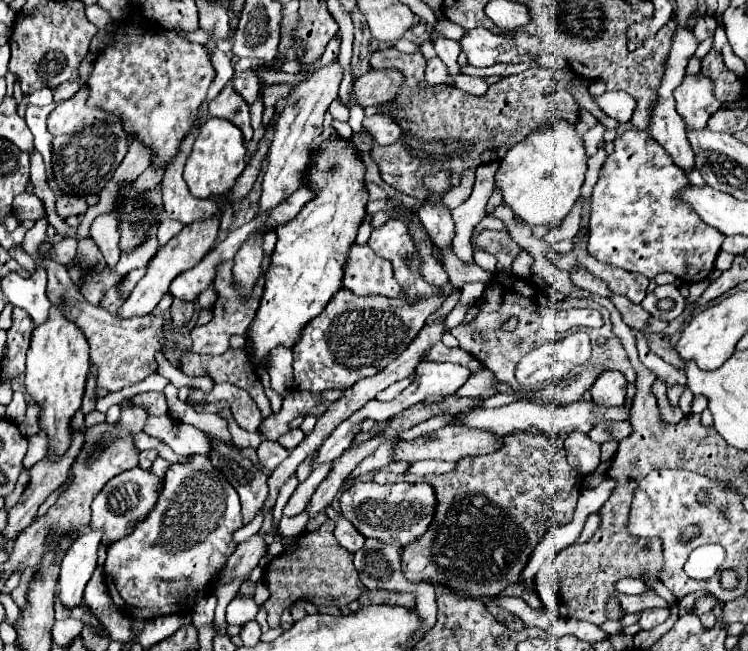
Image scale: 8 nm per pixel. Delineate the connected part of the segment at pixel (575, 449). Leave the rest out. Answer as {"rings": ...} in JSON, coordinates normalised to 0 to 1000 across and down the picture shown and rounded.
{"rings":[[[767,662],[757,671],[754,690],[759,711],[778,730],[794,724],[802,714],[802,684],[775,662]]]}

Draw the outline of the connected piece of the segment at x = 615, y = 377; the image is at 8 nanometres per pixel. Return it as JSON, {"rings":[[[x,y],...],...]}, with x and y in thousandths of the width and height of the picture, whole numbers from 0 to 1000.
{"rings":[[[807,570],[791,591],[791,613],[797,622],[810,622],[810,625],[832,622],[837,613],[837,591],[840,588],[832,573]]]}

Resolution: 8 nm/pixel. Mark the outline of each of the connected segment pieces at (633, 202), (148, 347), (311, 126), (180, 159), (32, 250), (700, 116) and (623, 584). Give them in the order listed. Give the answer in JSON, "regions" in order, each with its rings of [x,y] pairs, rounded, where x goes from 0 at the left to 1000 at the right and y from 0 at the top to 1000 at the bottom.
{"regions":[[[[842,198],[832,207],[824,207],[821,235],[805,253],[802,275],[791,300],[786,389],[805,404],[856,419],[866,429],[874,429],[880,419],[898,419],[920,438],[941,432],[955,413],[968,361],[949,346],[941,346],[941,339],[930,333],[930,324],[904,303],[904,296],[920,284],[922,278],[914,263],[901,253],[898,241],[893,241],[888,226],[869,204]]],[[[59,398],[59,410],[64,419],[64,444],[61,453],[70,469],[86,472],[86,487],[96,496],[102,496],[115,515],[120,527],[120,551],[131,561],[131,591],[160,601],[166,594],[174,594],[179,588],[187,588],[198,576],[209,573],[209,539],[235,539],[235,527],[219,518],[219,487],[217,484],[198,484],[198,487],[179,487],[176,493],[160,493],[152,484],[147,484],[142,475],[120,469],[104,438],[94,429],[86,407],[72,404],[67,398]]],[[[447,91],[439,100],[433,100],[430,106],[414,112],[414,118],[409,124],[398,127],[396,137],[377,158],[377,167],[366,186],[366,210],[364,210],[361,232],[358,232],[361,253],[353,269],[353,281],[350,281],[348,327],[356,321],[364,321],[364,315],[372,315],[374,309],[380,309],[380,303],[385,303],[385,296],[390,296],[390,290],[398,290],[401,281],[406,278],[409,260],[414,253],[414,238],[420,229],[417,226],[420,214],[430,204],[433,177],[436,177],[441,158],[452,149],[457,112],[460,112],[460,106],[455,103],[452,91]]],[[[278,155],[273,161],[273,171],[270,174],[270,186],[262,192],[262,198],[246,214],[246,229],[238,235],[238,241],[230,247],[227,260],[222,260],[219,266],[219,275],[217,275],[217,306],[219,306],[219,321],[225,327],[225,333],[230,336],[238,336],[243,343],[262,343],[262,339],[270,339],[270,336],[278,336],[289,327],[289,315],[286,309],[278,309],[278,306],[262,306],[254,293],[251,293],[251,284],[243,278],[243,260],[246,260],[246,250],[249,250],[249,238],[257,226],[257,217],[267,198],[267,192],[275,186],[275,177],[278,177]]],[[[61,333],[53,336],[53,339],[48,339],[48,346],[35,355],[35,364],[32,364],[29,376],[27,376],[29,386],[37,389],[45,401],[51,398],[51,379],[53,379],[53,373],[61,367],[61,349],[64,349],[64,336]]],[[[939,109],[917,115],[909,134],[901,137],[904,171],[922,198],[941,198],[949,177],[963,167],[963,155],[955,146],[952,121]]],[[[837,886],[837,889],[829,889],[829,892],[824,896],[824,908],[826,908],[826,911],[837,911],[837,914],[853,914],[853,911],[866,908],[866,902],[861,899],[861,892]]]]}

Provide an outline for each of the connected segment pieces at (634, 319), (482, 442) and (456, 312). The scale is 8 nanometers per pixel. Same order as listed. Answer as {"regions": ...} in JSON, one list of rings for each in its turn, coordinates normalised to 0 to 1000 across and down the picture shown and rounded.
{"regions":[[[[818,453],[816,462],[824,469],[824,475],[829,478],[832,484],[832,493],[845,502],[845,505],[853,505],[853,508],[861,508],[864,505],[864,493],[869,490],[869,484],[856,472],[856,469],[848,469],[840,456],[834,453]]],[[[599,653],[583,662],[583,671],[564,671],[556,677],[537,677],[527,690],[529,708],[615,708],[618,702],[650,699],[668,690],[666,668],[650,659],[623,659]]],[[[610,469],[604,478],[602,478],[602,484],[596,487],[596,493],[594,493],[594,508],[599,512],[604,502],[610,502],[610,499],[615,499],[618,496],[618,490],[620,490],[620,484],[623,484],[623,472],[618,472],[618,469]]]]}

